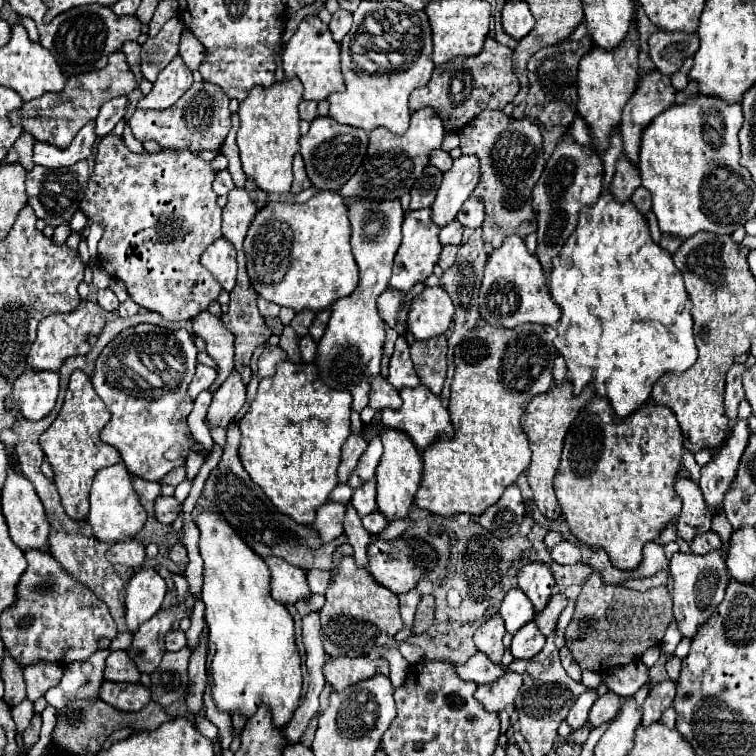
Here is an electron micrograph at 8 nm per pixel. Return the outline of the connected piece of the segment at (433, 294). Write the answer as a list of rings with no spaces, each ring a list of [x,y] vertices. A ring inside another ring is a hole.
[[[426,287],[412,299],[408,311],[408,331],[416,339],[430,339],[448,331],[454,305],[442,287]]]

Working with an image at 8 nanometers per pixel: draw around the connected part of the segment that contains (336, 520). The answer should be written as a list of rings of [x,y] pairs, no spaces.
[[[326,503],[316,511],[316,519],[312,525],[324,543],[336,539],[344,531],[342,529],[344,509],[346,509],[346,505],[342,505],[342,503]]]

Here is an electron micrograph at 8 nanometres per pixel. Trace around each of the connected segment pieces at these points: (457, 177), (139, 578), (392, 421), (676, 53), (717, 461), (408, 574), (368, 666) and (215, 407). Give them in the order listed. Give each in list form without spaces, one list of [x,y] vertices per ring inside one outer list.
[[[462,155],[454,161],[452,169],[444,173],[442,185],[432,203],[432,221],[438,227],[450,223],[464,201],[470,197],[472,189],[478,183],[478,159],[474,155]]]
[[[140,569],[126,585],[126,625],[130,633],[136,633],[142,623],[162,607],[168,587],[166,581],[152,569]]]
[[[418,385],[418,387],[404,387],[400,389],[400,397],[402,397],[402,407],[400,409],[382,409],[382,423],[384,427],[390,429],[400,429],[404,433],[408,433],[412,437],[412,441],[416,443],[416,447],[420,451],[424,451],[432,441],[436,441],[440,435],[452,435],[452,423],[450,423],[450,413],[444,405],[444,399],[434,395],[428,387]]]
[[[656,31],[648,39],[648,47],[650,47],[650,59],[654,61],[656,69],[672,77],[680,69],[682,61],[696,53],[698,35],[696,33],[686,35],[686,33]]]
[[[738,419],[738,423],[734,425],[734,429],[730,431],[730,435],[726,437],[724,445],[718,449],[718,453],[710,459],[710,463],[706,463],[700,471],[700,489],[704,495],[706,505],[710,507],[710,511],[722,509],[722,499],[724,493],[730,487],[730,481],[736,475],[740,457],[746,449],[750,431],[748,431],[748,421]]]
[[[398,537],[398,539],[390,539],[390,541],[372,541],[368,545],[368,569],[370,569],[370,573],[374,575],[374,579],[378,583],[382,583],[386,589],[390,589],[396,595],[412,591],[418,585],[418,581],[436,565],[438,565],[436,549],[422,539]]]
[[[330,657],[324,663],[324,677],[334,687],[334,691],[344,691],[346,687],[368,679],[372,675],[388,675],[388,663],[384,659],[368,657]]]
[[[234,371],[214,393],[212,405],[206,413],[206,425],[208,429],[216,427],[226,427],[242,409],[246,401],[246,387],[240,379],[240,375]]]

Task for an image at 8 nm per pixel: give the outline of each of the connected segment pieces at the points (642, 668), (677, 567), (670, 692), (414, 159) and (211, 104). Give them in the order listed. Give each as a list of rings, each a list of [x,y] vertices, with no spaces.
[[[640,661],[626,667],[618,667],[614,673],[604,677],[604,683],[610,687],[610,691],[614,691],[620,697],[634,695],[646,681],[648,681],[648,667]]]
[[[710,551],[706,555],[694,553],[674,553],[670,559],[670,573],[674,577],[672,597],[674,597],[674,617],[678,619],[678,627],[684,637],[692,637],[700,623],[704,623],[724,599],[726,587],[730,583],[726,561],[720,551]]]
[[[664,681],[664,683],[658,683],[650,689],[646,701],[642,703],[642,723],[644,727],[650,727],[652,723],[658,723],[662,713],[672,707],[672,701],[674,701],[674,695],[676,695],[676,683],[674,681]]]
[[[422,107],[412,113],[410,127],[404,135],[396,135],[388,131],[386,127],[378,127],[370,133],[368,153],[354,177],[340,189],[342,197],[368,197],[368,199],[398,199],[404,191],[408,191],[418,179],[418,175],[424,171],[430,159],[430,151],[438,149],[444,139],[444,125],[442,119],[438,119],[436,111],[432,107]]]
[[[200,81],[194,83],[172,107],[162,111],[142,111],[136,109],[136,113],[128,119],[128,125],[134,133],[134,137],[140,143],[156,141],[162,149],[188,149],[188,151],[218,151],[228,135],[230,129],[230,109],[228,109],[228,97],[222,89],[218,89],[214,83]]]

